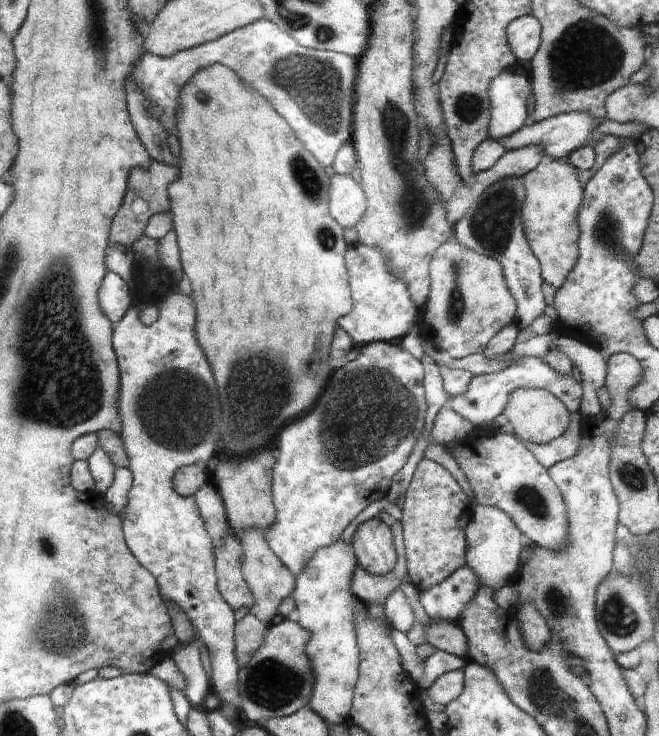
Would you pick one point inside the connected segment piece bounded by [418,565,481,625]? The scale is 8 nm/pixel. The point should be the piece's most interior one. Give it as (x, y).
(450, 599)

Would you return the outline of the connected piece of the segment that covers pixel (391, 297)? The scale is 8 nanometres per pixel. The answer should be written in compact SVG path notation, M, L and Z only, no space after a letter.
M354 243L352 254L348 254L347 272L352 274L351 298L356 298L356 310L340 318L340 328L350 336L354 344L366 346L382 340L394 340L396 324L414 324L416 308L407 283L392 274L388 256L382 250Z

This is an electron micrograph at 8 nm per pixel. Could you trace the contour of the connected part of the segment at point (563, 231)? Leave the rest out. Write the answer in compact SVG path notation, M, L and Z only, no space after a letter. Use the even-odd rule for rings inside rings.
M545 155L540 160L538 167L524 174L522 179L525 180L527 190L526 202L523 206L523 227L526 230L527 240L536 259L542 264L543 282L548 282L556 290L562 289L572 270L577 265L576 258L579 258L579 244L576 244L576 242L580 242L582 232L580 224L576 226L576 214L580 214L583 208L584 200L582 200L582 192L584 190L578 184L576 168L571 163L562 164L559 160L548 158Z

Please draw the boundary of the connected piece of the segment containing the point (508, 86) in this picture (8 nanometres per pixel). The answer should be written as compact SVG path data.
M518 62L492 82L488 94L491 99L488 138L502 140L523 129L528 119L527 96L530 93L535 97L532 74Z

